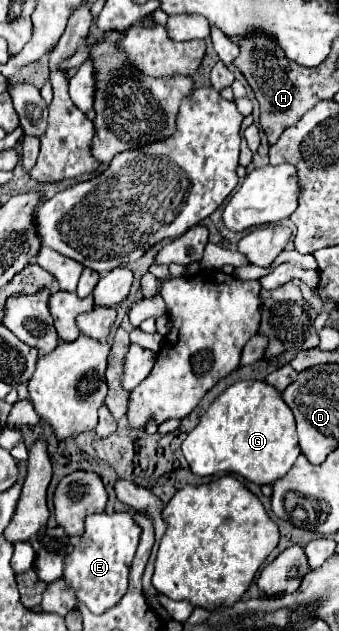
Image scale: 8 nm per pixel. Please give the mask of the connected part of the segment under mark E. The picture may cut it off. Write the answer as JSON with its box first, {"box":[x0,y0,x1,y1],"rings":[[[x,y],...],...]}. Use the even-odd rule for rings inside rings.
{"box":[64,512,140,614],"rings":[[[114,512],[114,514],[92,514],[84,520],[84,534],[80,544],[64,558],[64,580],[66,586],[76,594],[76,608],[84,604],[90,612],[100,614],[116,606],[128,588],[128,568],[132,564],[140,528],[132,520],[132,514]]]}

